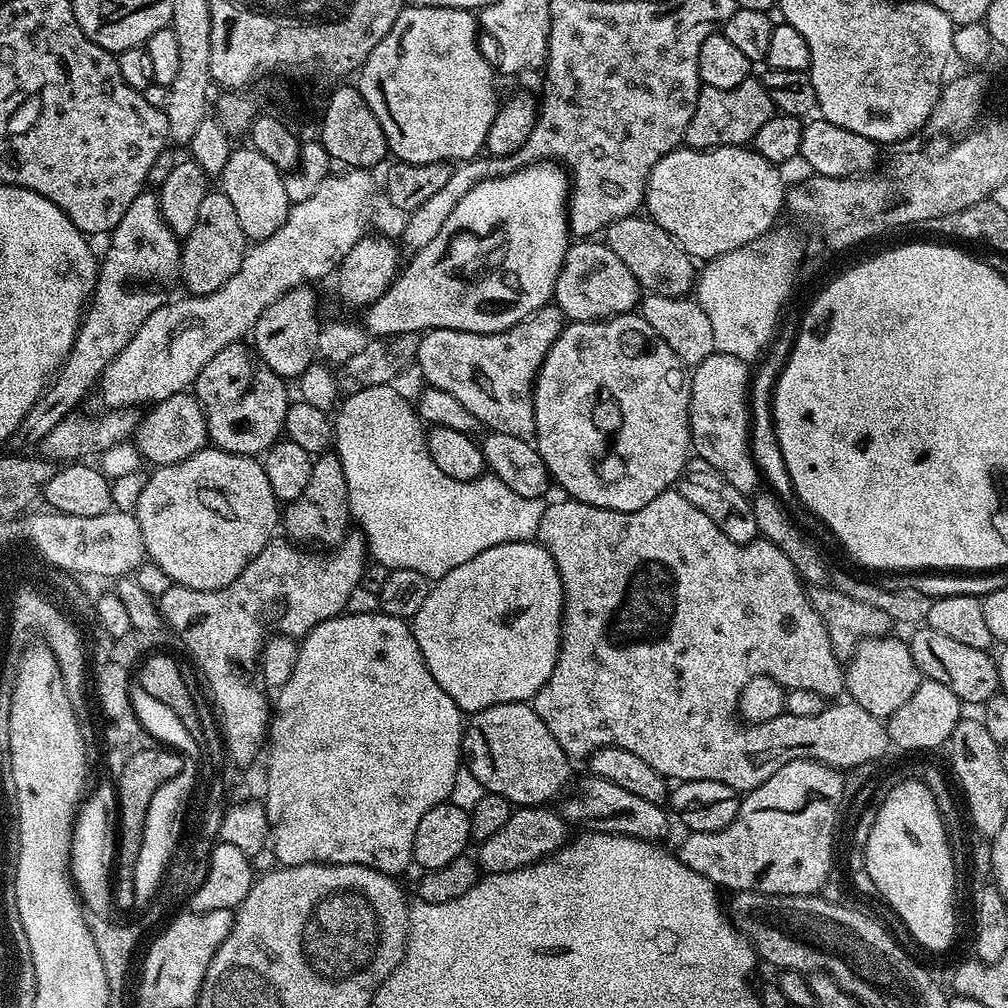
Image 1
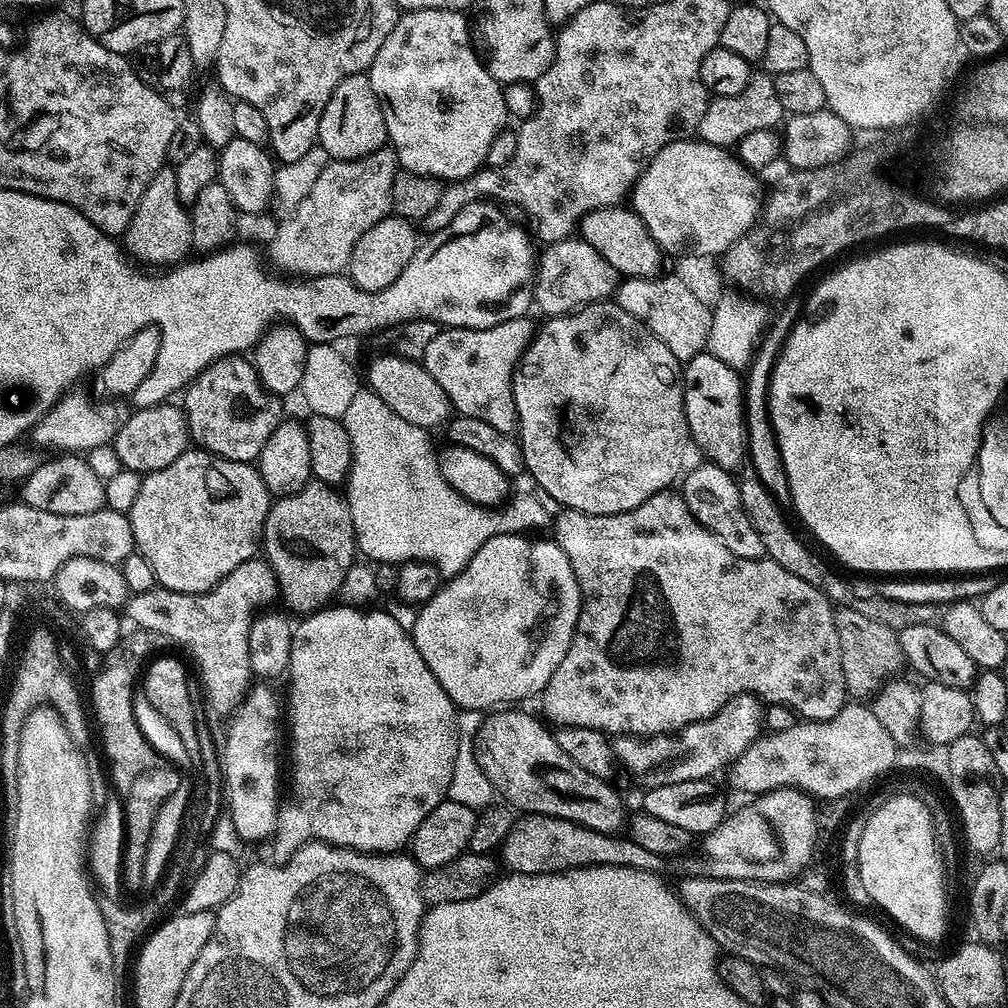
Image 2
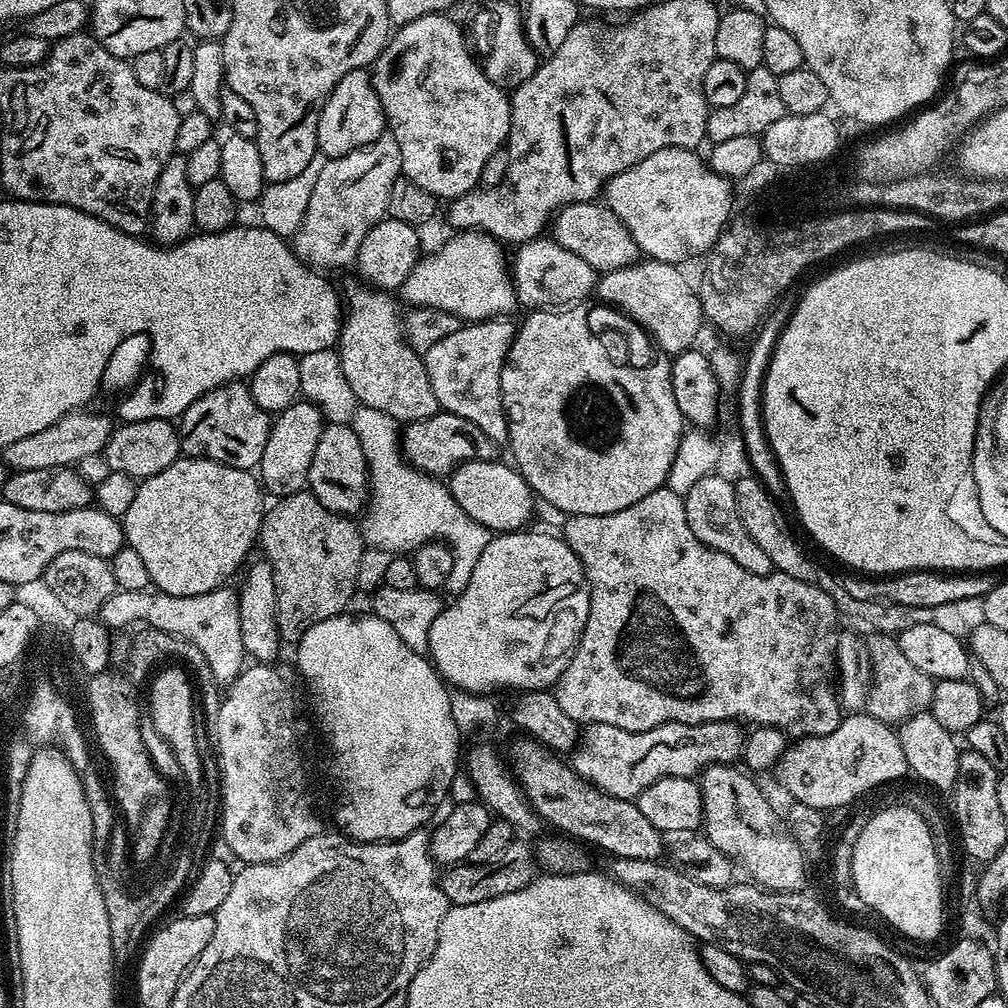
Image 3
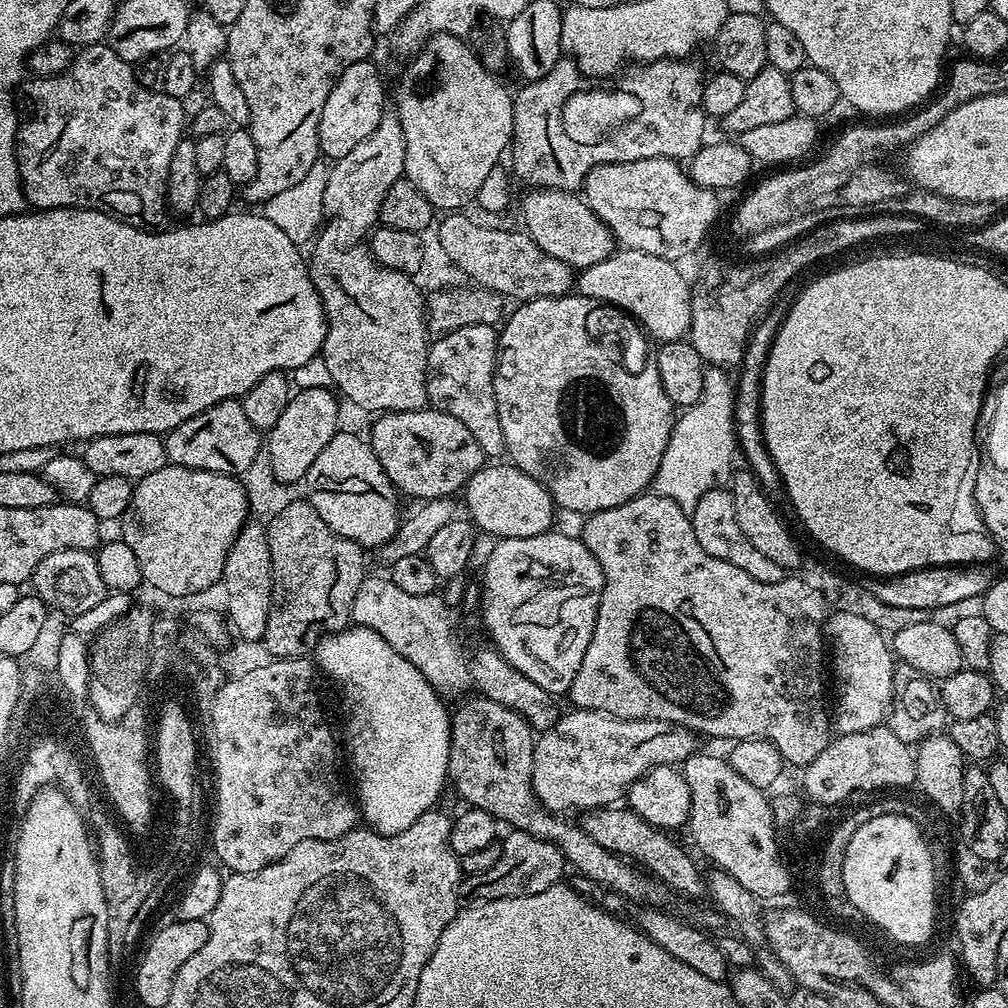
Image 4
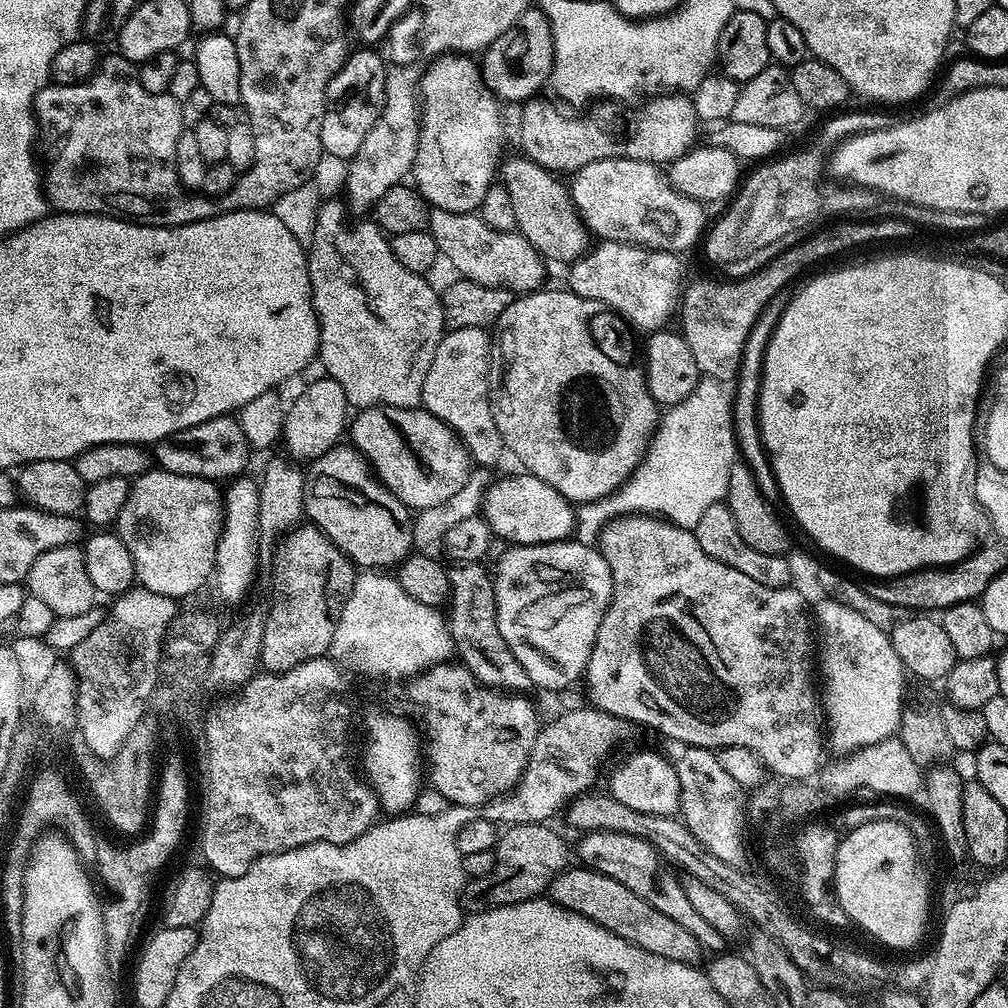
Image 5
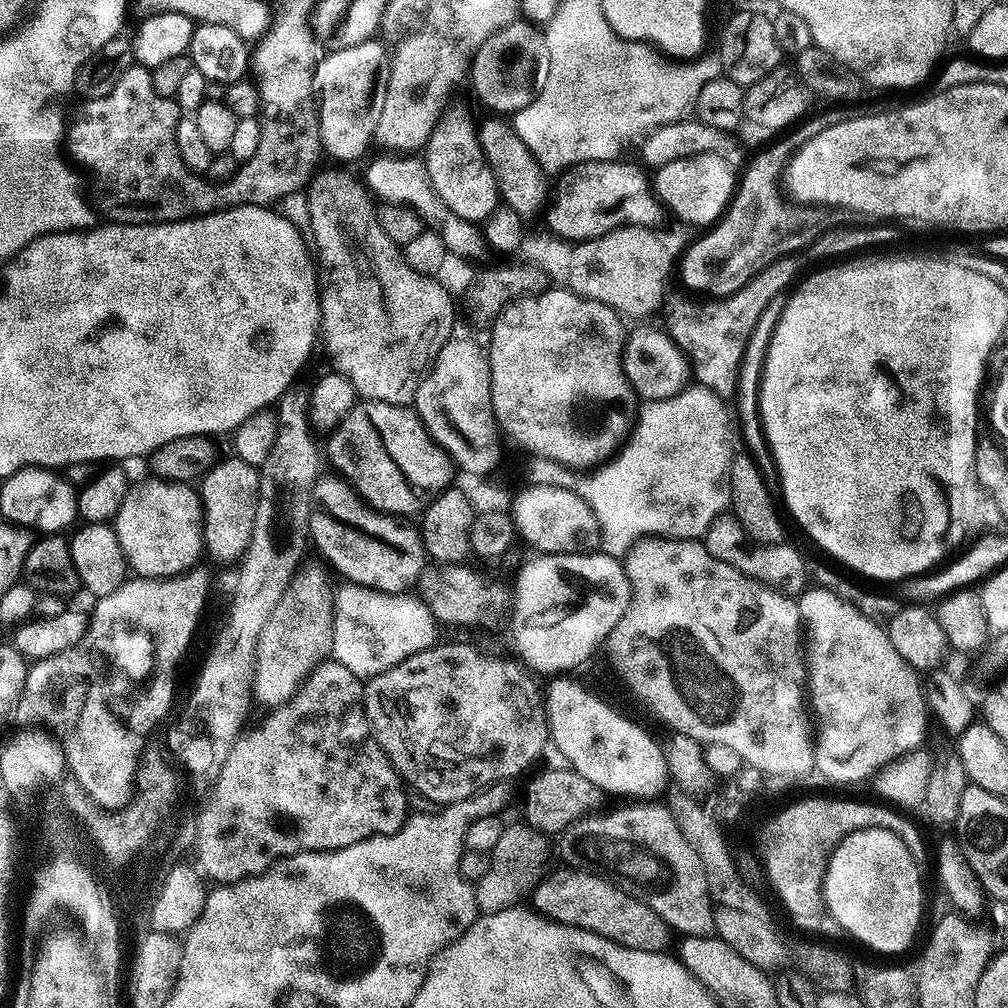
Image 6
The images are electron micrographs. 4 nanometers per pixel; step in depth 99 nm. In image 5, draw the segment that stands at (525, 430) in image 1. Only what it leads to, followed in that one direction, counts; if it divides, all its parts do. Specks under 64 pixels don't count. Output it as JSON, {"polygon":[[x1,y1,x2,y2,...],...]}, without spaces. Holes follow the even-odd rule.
{"polygon":[[454,328,445,331,438,342,438,350,434,350,434,362,430,362,430,370,426,370,426,382,422,382,420,402,425,412,434,414,448,428,459,436,460,441,468,449,468,455,480,466,496,466,498,454,504,449,504,440,498,434,498,426,494,426,492,404,488,400,490,379,488,380,488,356,493,355,494,344,489,333,483,328]]}

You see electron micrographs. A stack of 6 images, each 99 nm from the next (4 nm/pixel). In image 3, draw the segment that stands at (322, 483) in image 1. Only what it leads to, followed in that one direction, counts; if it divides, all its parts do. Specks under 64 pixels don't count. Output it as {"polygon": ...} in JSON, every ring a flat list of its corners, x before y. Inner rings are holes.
{"polygon":[[301,490,293,496,282,496,264,513,264,521,260,523,258,537,259,547,264,547,263,555,274,574,276,587,276,625,280,631,281,641,299,641,301,634,310,630,318,622,326,622,326,618,334,618,345,611,344,608,352,600,352,592,357,591,356,579,358,566,366,547,364,537,360,534,357,521,339,512,331,512,311,491]]}

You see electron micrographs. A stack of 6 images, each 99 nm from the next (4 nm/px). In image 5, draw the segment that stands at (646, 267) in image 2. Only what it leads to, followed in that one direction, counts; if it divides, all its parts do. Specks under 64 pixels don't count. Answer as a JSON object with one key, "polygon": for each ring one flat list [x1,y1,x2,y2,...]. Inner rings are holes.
{"polygon":[[523,154,505,157,498,178,512,201,517,231,541,257,572,264,587,252,590,233,571,201,567,185,558,181,561,179]]}

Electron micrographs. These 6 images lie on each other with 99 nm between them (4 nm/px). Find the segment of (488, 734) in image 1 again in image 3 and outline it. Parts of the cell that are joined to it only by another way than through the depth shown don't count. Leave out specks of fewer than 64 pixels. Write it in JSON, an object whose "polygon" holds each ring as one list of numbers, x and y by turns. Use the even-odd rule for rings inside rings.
{"polygon":[[532,738,520,739,512,748,511,763,518,783,524,789,524,796,547,825,553,824,561,828,561,833,609,852,607,855,612,858,621,856,659,861,665,855,663,835,657,828,650,826,636,803,608,796,581,778,572,769,571,763,564,761,563,764,560,761,563,759,555,751]]}

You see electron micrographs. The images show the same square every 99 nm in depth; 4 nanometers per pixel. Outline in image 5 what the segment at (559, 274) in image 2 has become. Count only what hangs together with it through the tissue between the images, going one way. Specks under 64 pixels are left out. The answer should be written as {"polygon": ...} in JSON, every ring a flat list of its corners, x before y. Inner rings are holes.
{"polygon":[[441,208,429,211,427,231,435,238,441,257,453,264,465,280,473,280,482,286,509,288,513,294,535,292,543,285,540,283,544,280,545,261,518,231,490,230,479,214]]}

